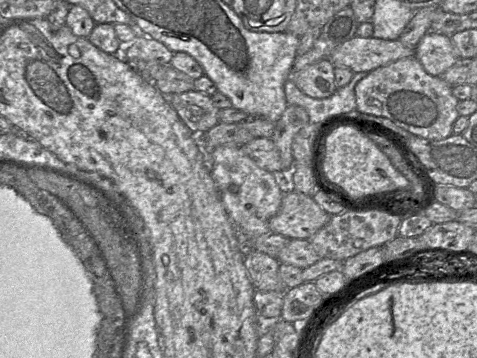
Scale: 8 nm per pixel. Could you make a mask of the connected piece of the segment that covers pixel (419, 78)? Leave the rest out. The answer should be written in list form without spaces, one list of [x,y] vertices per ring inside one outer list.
[[[411,56],[376,68],[361,79],[355,87],[356,110],[387,118],[415,136],[429,140],[442,140],[453,134],[453,125],[460,116],[457,111],[459,100],[453,95],[452,87],[440,77],[427,73],[418,59]]]

